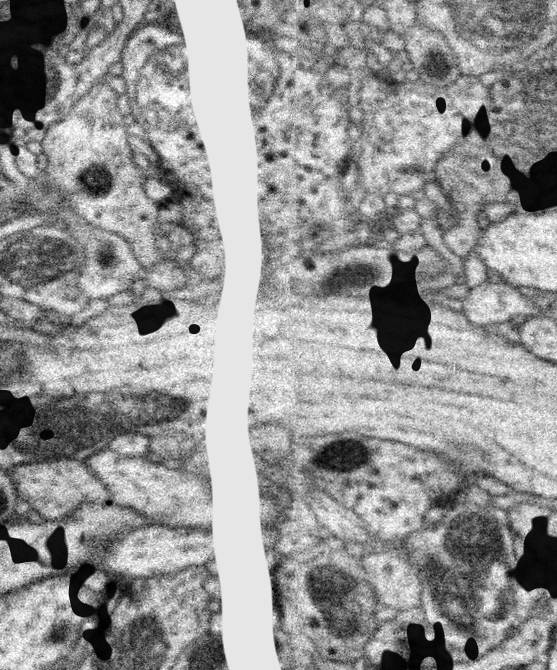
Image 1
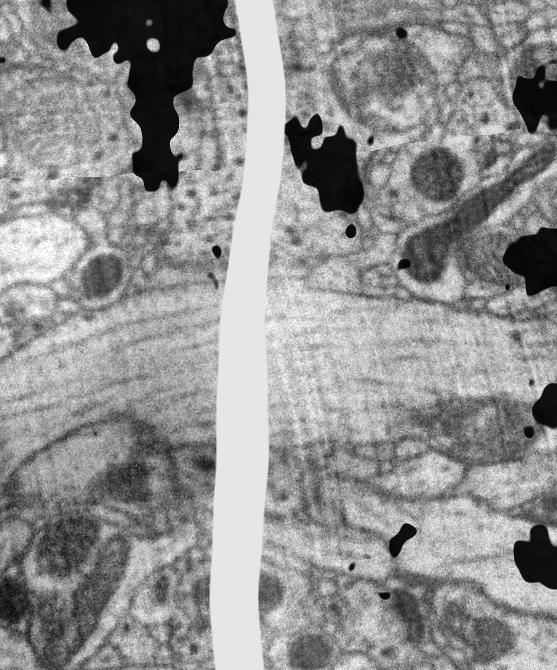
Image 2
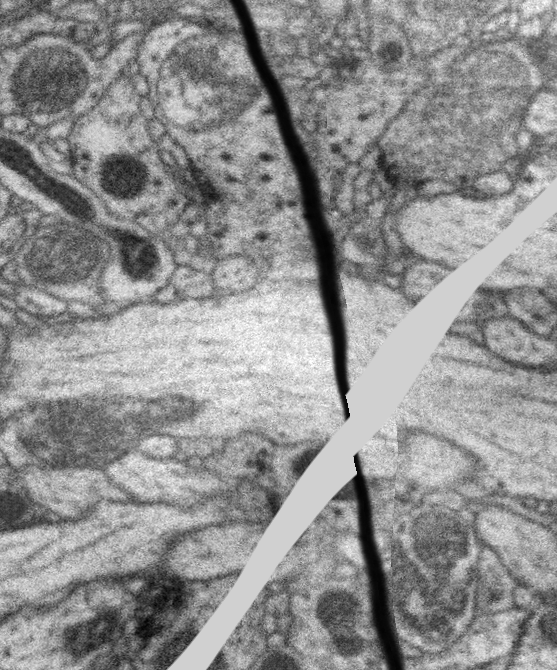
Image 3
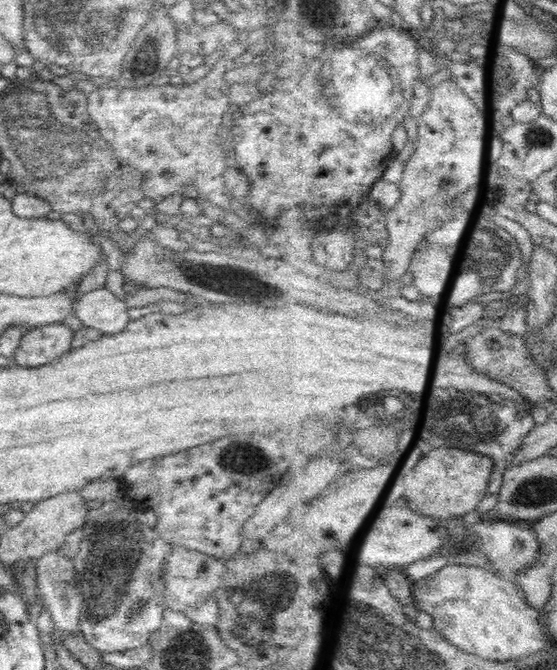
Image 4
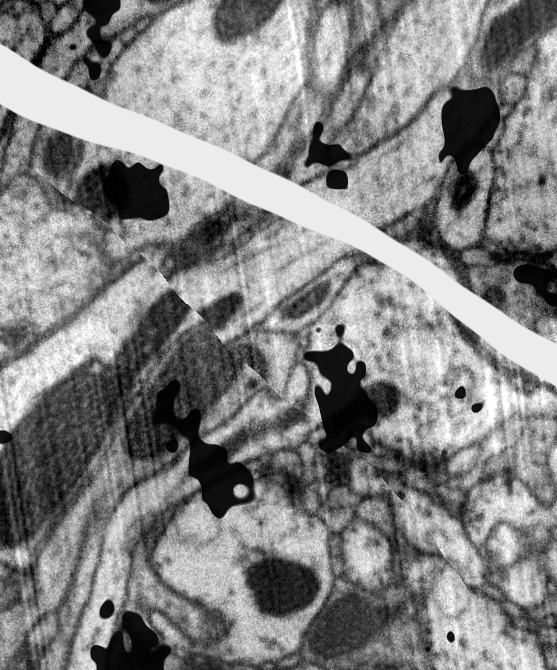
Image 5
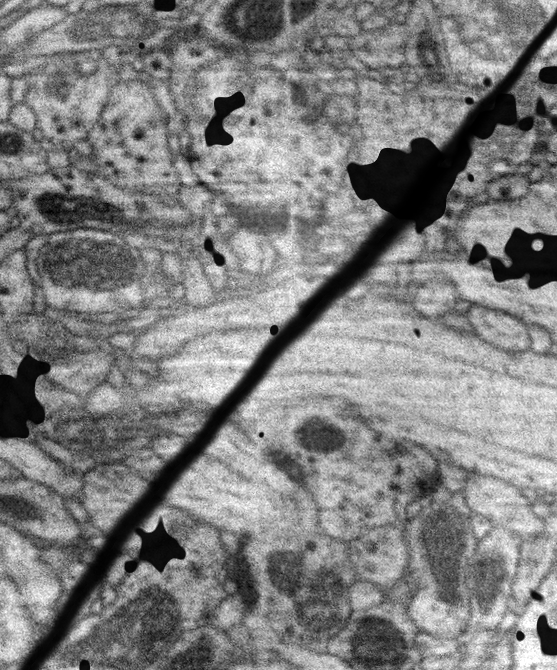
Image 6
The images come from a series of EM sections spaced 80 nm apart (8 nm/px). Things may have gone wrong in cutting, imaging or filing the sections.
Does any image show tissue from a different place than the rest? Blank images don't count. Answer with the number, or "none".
5

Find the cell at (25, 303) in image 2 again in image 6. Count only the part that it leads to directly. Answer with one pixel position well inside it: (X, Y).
(436, 297)

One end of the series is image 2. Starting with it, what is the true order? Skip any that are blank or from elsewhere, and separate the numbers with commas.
2, 3, 1, 4, 6

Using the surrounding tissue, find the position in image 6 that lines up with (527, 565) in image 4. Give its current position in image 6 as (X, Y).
(39, 581)

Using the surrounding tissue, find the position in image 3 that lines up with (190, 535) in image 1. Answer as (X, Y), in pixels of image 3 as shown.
(231, 533)

